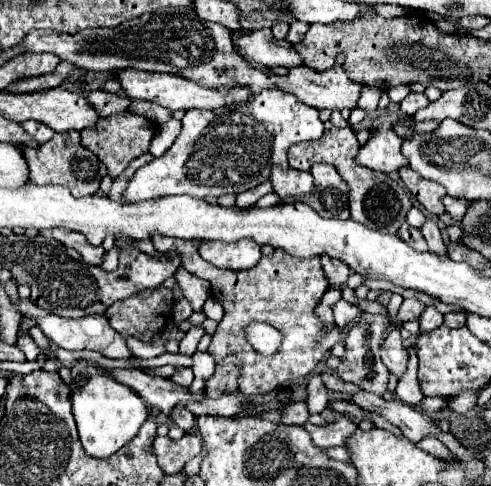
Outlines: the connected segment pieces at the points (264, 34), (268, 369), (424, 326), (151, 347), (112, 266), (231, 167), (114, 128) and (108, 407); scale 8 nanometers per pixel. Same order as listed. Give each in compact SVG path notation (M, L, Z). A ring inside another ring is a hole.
M270 28L242 34L238 40L238 48L246 60L260 62L266 68L304 66L304 58L286 40L276 40Z
M152 236L152 244L158 252L176 252L182 260L182 266L196 274L202 280L208 280L212 286L214 296L220 298L224 306L224 318L218 324L208 352L214 356L214 360L220 360L226 354L236 354L242 362L242 374L240 374L240 392L244 394L264 394L274 390L286 380L296 380L300 376L306 376L316 370L318 362L326 352L342 342L342 328L336 324L328 326L324 324L316 314L314 308L318 306L320 298L328 290L328 278L324 276L324 270L320 266L320 258L296 258L288 256L288 252L280 252L280 248L274 250L270 256L262 256L262 260L248 270L222 270L198 254L198 242L196 240L176 240L168 236ZM252 322L264 322L274 326L282 334L282 346L272 356L260 356L256 352L246 336L244 328Z
M428 306L420 316L420 334L430 334L438 326L442 326L442 322L444 322L444 316L434 306Z
M124 336L124 342L128 344L128 350L132 352L132 356L138 356L138 358L154 358L166 352L162 344L144 344L134 336Z
M114 246L112 250L108 250L104 254L104 262L100 264L100 268L102 270L116 270L118 268L118 258L120 258L120 250L118 250L118 246Z
M264 90L248 102L228 108L186 110L182 132L172 148L136 170L124 190L124 202L140 202L172 194L188 194L194 198L218 198L220 192L240 194L268 180L272 152L276 152L276 164L288 168L288 148L298 142L318 140L322 132L324 124L318 118L318 110L282 90Z
M122 112L122 114L116 114L116 116L102 118L100 124L92 130L84 130L82 132L82 146L92 150L108 168L108 176L114 178L128 166L130 160L148 152L148 146L150 146L154 132L156 132L156 126L148 118L132 114L132 112Z
M78 362L72 366L72 414L78 424L80 442L86 454L94 458L108 458L124 444L128 444L148 418L146 402L128 386L118 384L112 376L94 364Z

